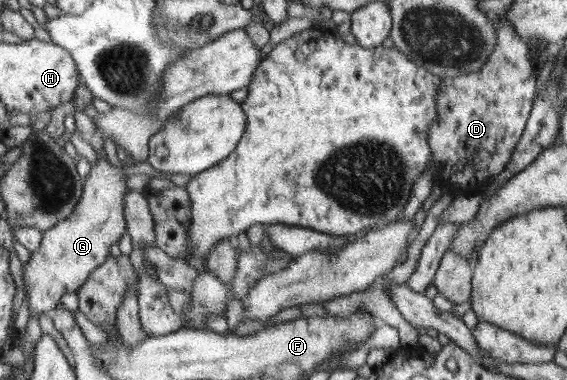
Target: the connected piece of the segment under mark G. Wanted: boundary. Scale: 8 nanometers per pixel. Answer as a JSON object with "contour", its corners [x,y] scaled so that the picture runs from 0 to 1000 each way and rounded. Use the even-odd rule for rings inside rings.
{"contour":[[[185,389],[182,395],[182,411],[171,405],[171,434],[160,437],[145,518],[129,563],[76,613],[72,647],[55,666],[51,687],[41,700],[42,776],[51,789],[53,829],[69,834],[76,821],[97,813],[111,774],[146,753],[160,718],[185,689],[196,645],[208,642],[226,605],[220,518],[231,497],[224,492],[224,461],[215,455],[219,434],[199,437],[185,405]]]}

